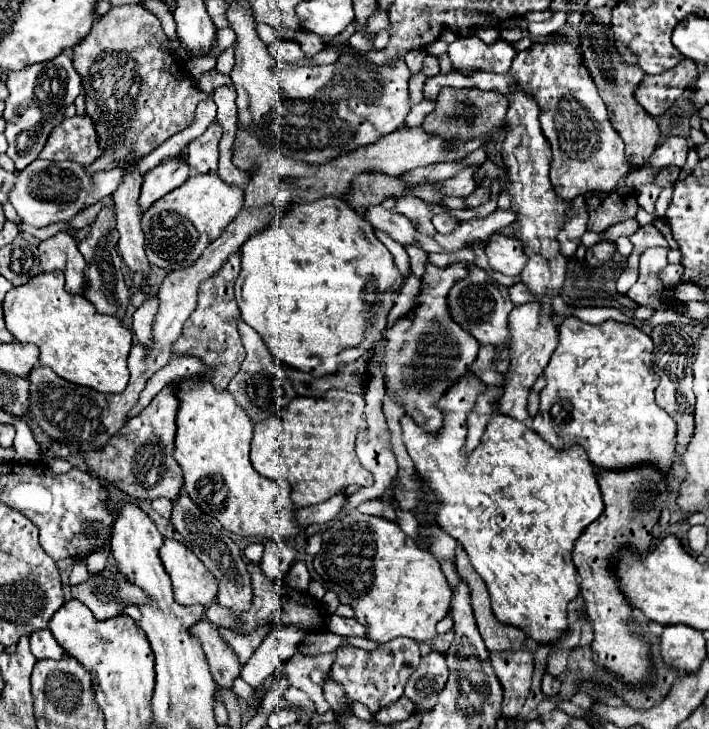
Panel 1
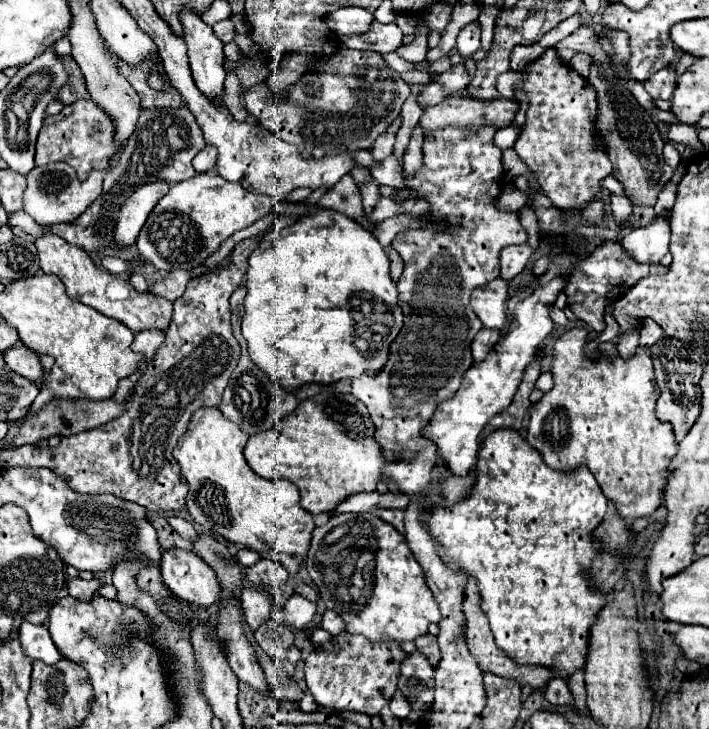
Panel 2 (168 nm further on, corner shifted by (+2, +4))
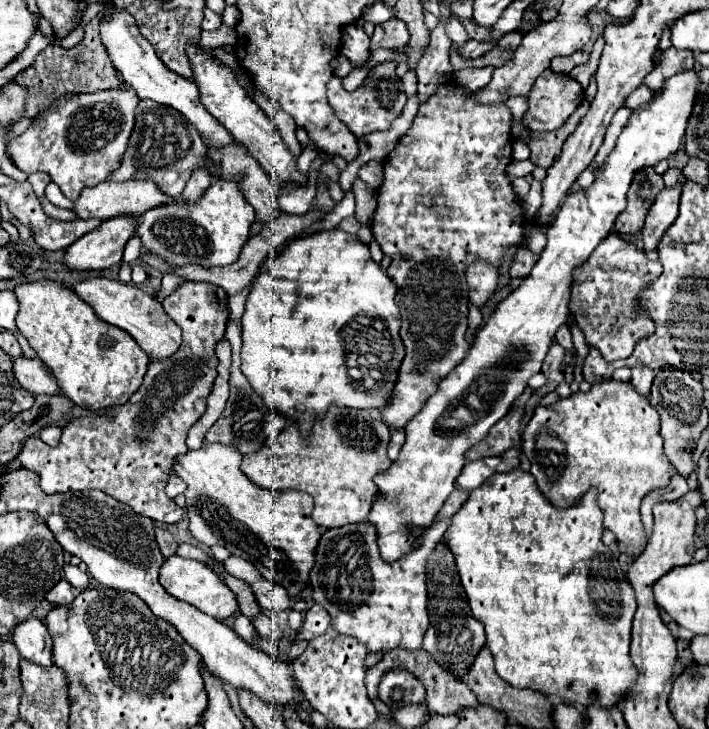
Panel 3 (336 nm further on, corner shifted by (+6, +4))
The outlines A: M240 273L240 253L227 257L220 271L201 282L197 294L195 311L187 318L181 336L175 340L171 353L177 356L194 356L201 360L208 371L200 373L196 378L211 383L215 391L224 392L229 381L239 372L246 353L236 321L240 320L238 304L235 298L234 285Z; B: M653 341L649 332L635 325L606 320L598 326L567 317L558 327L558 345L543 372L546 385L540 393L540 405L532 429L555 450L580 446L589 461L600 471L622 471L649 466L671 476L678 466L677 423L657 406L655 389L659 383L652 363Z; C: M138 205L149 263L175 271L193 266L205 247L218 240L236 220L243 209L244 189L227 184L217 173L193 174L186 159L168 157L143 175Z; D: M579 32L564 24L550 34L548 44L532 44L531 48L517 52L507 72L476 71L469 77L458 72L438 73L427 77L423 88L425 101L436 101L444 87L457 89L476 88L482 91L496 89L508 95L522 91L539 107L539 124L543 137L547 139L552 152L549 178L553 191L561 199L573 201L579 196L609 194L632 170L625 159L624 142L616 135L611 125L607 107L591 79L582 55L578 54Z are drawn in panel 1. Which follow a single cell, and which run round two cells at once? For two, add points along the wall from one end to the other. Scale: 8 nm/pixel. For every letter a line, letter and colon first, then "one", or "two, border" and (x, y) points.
A: one
B: one
C: two, border (192, 173), (181, 185), (157, 199), (142, 213)
D: one

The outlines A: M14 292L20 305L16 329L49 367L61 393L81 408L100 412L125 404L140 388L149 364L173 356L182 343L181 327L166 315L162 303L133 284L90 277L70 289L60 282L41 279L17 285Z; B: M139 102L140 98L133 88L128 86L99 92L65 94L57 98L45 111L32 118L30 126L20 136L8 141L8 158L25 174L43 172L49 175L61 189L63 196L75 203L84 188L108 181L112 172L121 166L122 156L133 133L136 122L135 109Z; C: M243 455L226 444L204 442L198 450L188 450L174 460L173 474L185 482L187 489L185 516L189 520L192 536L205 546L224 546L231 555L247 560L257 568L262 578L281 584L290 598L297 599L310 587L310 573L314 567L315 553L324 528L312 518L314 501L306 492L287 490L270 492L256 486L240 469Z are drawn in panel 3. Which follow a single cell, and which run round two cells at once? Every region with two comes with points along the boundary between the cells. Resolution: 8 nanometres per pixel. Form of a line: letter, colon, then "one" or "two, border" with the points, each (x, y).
A: two, border (74, 289), (97, 315), (105, 321), (121, 327), (152, 360)
B: one
C: one

